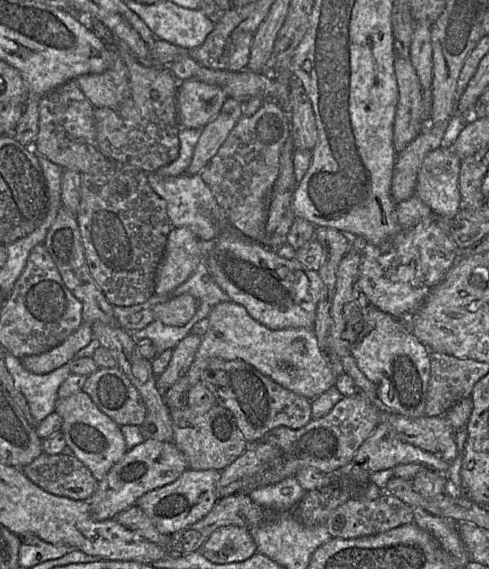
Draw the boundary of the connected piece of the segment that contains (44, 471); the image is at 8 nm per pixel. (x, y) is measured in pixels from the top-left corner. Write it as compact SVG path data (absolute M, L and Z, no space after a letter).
M42 453L22 470L45 491L74 500L88 500L98 486L89 468L74 455Z

